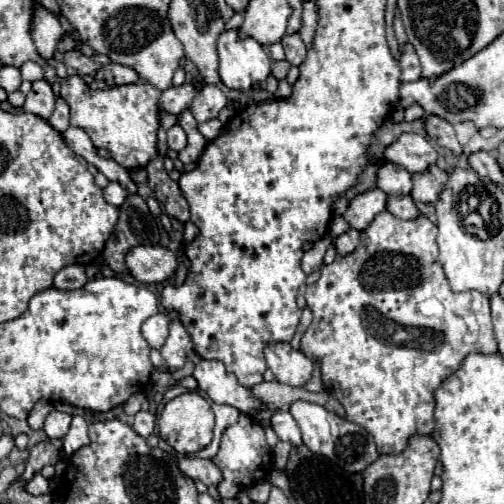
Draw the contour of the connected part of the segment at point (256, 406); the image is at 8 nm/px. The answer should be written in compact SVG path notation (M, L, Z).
M202 359L194 369L194 377L198 381L198 387L216 403L232 405L242 413L266 409L266 405L252 395L252 389L240 385L236 375L228 373L224 363L218 359Z

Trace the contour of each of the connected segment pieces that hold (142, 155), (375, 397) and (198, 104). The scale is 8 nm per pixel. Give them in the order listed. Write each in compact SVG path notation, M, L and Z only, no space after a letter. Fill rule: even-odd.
M74 75L62 81L60 97L70 105L70 125L82 127L90 135L94 147L108 149L110 157L124 169L146 167L146 163L156 157L160 89L152 87L152 83L140 81L92 91L80 75Z
M388 211L376 215L372 225L362 231L360 245L350 255L336 255L334 263L324 265L320 279L306 287L304 297L314 317L302 335L300 351L312 361L314 357L320 361L324 389L344 405L348 421L364 427L374 437L380 453L400 453L412 435L430 435L434 431L436 387L460 369L466 355L498 351L488 297L478 291L454 293L448 287L438 263L436 225L424 215L414 221L402 221ZM372 311L384 321L382 333L374 331L368 319Z
M208 85L208 87L202 87L202 91L200 91L200 93L196 95L196 99L192 101L190 109L192 109L196 121L198 121L198 123L204 123L204 121L208 121L208 119L218 117L220 109L226 107L226 103L228 103L226 95L224 95L218 87Z

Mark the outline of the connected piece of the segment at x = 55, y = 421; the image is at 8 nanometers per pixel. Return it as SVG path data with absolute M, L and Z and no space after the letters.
M50 411L46 421L44 421L44 431L50 439L62 439L66 433L68 433L68 427L70 427L70 421L72 417L68 413L62 413L62 411Z

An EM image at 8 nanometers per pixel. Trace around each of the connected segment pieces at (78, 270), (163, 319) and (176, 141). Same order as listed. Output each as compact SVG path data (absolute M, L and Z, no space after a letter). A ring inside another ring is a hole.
M68 265L54 277L54 287L62 289L62 291L70 291L70 289L84 287L86 281L88 279L86 279L82 265Z
M156 313L154 317L146 319L142 325L142 335L150 343L150 347L160 349L168 339L168 317L164 313Z
M174 125L172 129L168 129L168 147L174 151L182 151L186 147L186 133L180 125Z

